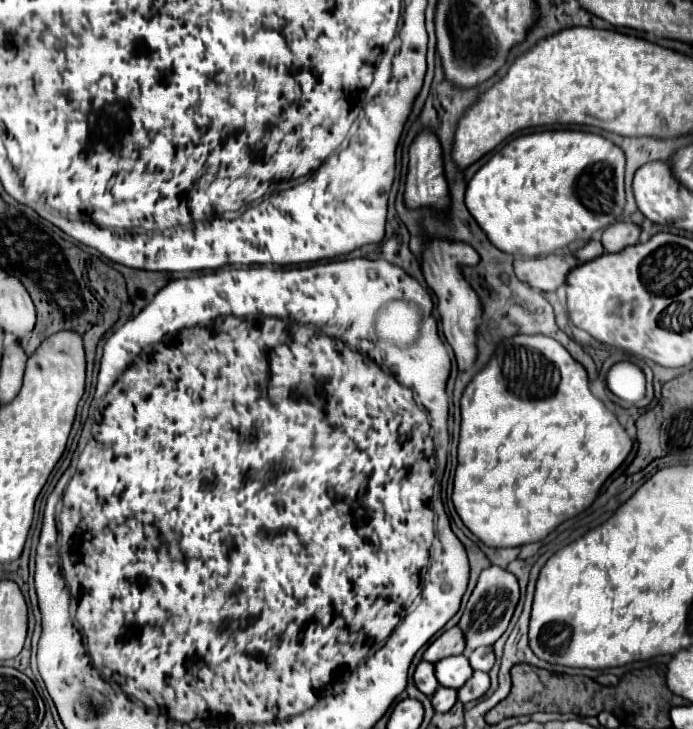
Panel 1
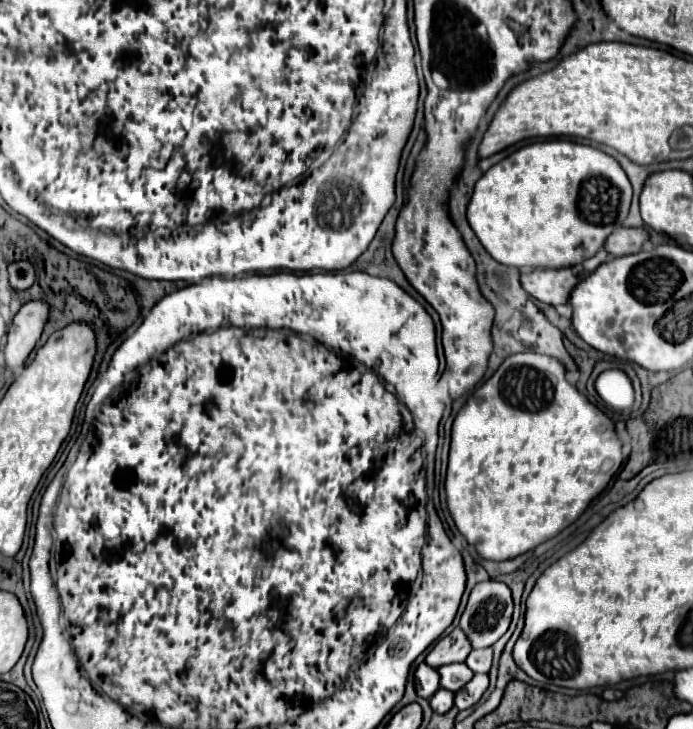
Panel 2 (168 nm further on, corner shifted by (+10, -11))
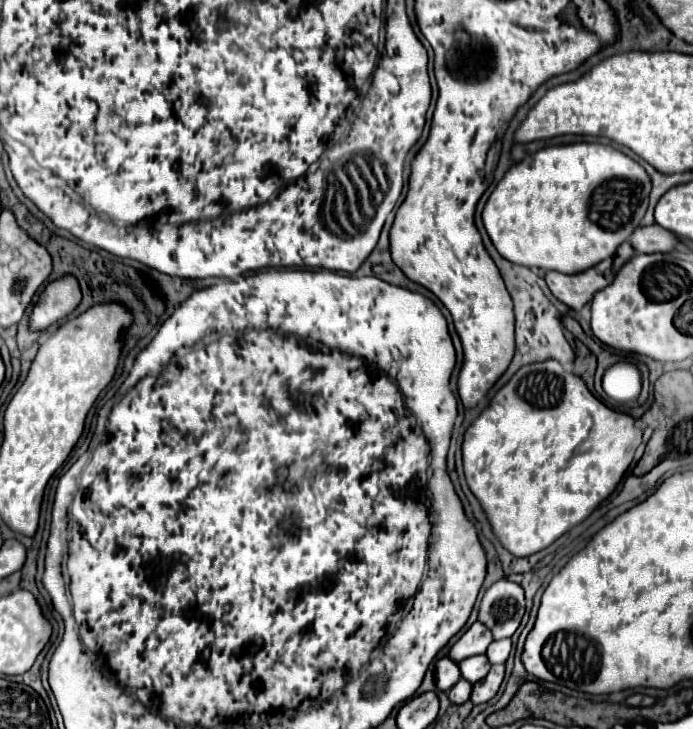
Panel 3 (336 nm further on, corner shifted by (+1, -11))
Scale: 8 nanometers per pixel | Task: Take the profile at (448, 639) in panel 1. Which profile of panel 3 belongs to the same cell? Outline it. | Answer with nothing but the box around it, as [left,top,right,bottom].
[449,623,491,663]

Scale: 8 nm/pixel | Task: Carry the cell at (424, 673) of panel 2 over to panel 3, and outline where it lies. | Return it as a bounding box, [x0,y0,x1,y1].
[435,657,461,691]

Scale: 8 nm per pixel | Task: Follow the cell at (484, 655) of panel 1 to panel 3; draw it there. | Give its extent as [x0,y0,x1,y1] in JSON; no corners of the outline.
[485,639,511,665]

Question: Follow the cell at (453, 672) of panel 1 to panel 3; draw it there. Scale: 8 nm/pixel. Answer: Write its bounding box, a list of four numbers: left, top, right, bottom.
[459,655,491,683]

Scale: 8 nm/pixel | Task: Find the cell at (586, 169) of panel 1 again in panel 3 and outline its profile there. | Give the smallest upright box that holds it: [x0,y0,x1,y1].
[483,143,651,273]

